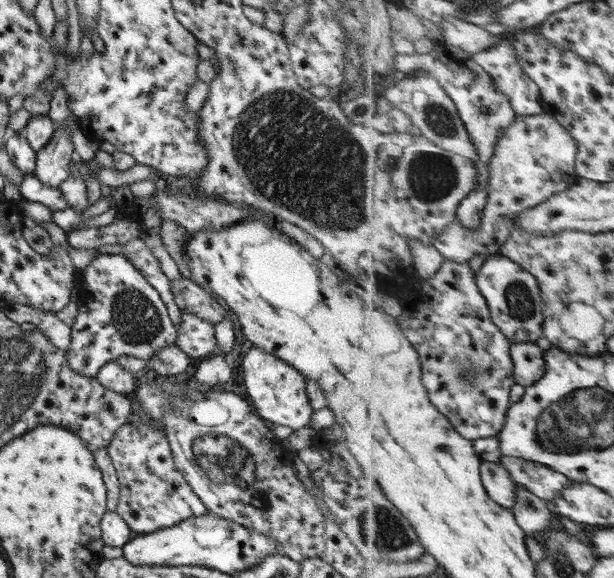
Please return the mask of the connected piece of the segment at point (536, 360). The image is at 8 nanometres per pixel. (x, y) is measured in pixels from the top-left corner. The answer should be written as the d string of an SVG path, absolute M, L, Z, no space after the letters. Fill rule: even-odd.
M513 343L510 354L513 357L516 384L530 387L546 375L545 351L535 343Z

